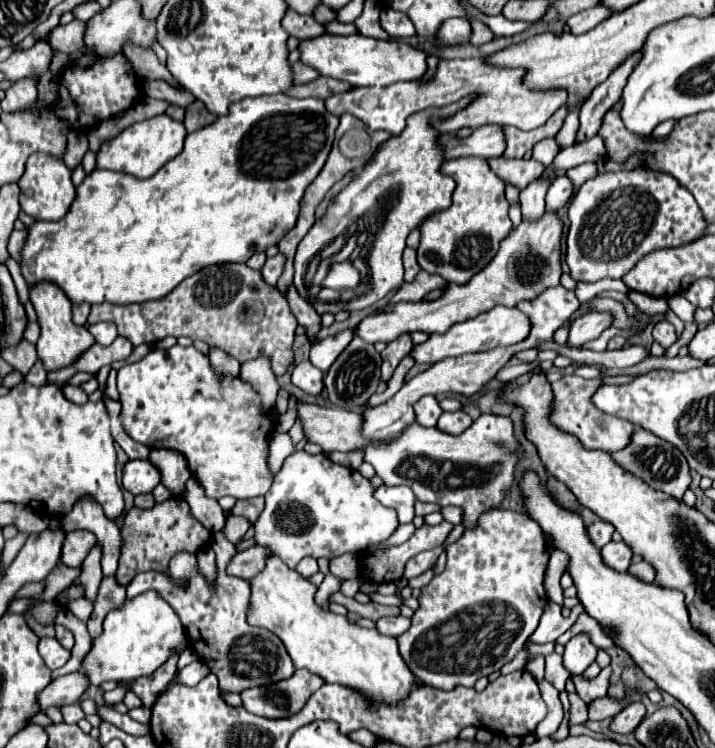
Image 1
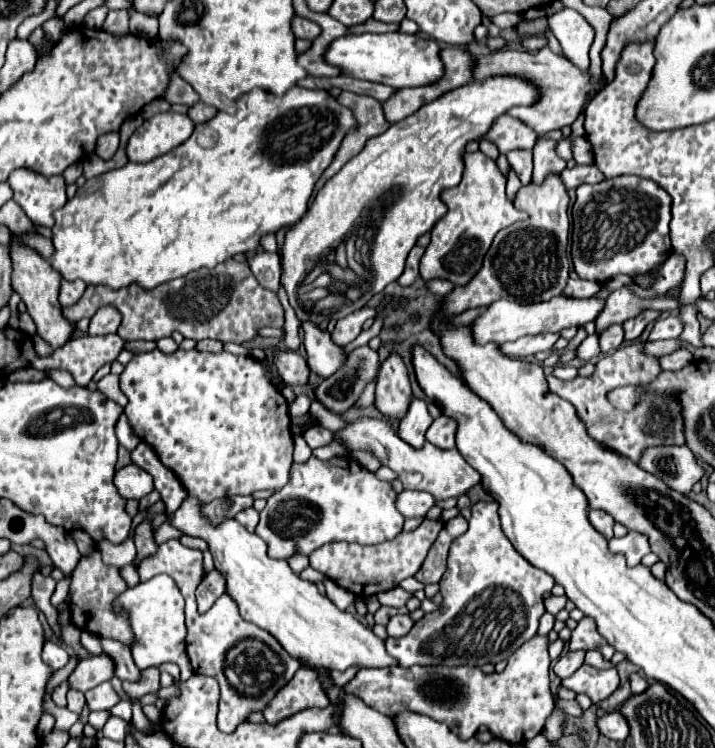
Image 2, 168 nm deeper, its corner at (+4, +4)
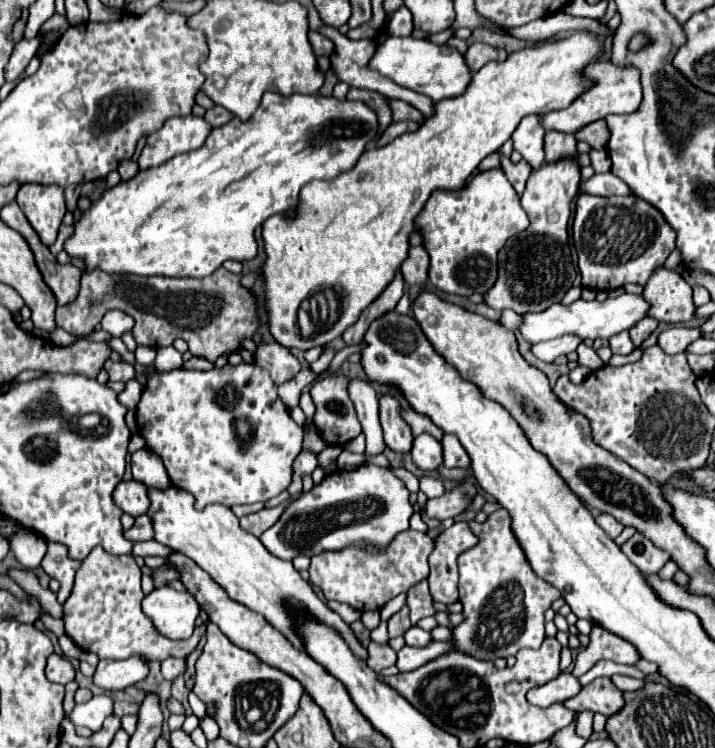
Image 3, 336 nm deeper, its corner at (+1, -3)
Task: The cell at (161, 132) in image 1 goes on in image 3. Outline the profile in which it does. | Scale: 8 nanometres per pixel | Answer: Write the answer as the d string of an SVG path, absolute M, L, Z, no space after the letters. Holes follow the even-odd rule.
M197 115L167 119L159 131L147 137L147 143L139 157L139 169L149 169L153 165L165 163L175 155L199 149L211 129L213 127Z

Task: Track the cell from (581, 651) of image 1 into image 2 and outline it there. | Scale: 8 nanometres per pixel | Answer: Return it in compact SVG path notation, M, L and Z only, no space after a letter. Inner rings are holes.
M568 650L560 660L554 664L554 672L558 678L566 678L574 674L584 664L584 652L582 650Z

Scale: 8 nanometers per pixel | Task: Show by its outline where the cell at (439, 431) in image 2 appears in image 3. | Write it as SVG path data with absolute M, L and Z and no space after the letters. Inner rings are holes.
M445 435L441 445L443 445L443 465L447 469L469 469L471 459L455 435Z

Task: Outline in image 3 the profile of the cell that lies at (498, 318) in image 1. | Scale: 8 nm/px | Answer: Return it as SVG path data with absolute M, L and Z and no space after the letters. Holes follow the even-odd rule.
M623 293L619 297L609 297L605 301L575 301L571 305L551 305L549 309L541 311L541 313L529 313L523 315L523 325L521 325L521 333L529 343L539 343L539 341L547 341L547 339L555 339L561 337L565 333L575 333L581 335L583 339L597 339L597 337L613 337L621 331L629 331L631 327L635 327L649 311L649 303L643 299L643 295L633 295L633 293Z

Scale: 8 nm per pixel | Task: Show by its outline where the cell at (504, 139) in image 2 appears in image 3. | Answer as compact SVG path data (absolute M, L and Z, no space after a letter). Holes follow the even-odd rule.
M527 115L517 131L513 133L513 145L515 151L523 155L523 159L533 167L541 167L545 161L545 149L543 149L543 135L545 129L541 125L541 115Z

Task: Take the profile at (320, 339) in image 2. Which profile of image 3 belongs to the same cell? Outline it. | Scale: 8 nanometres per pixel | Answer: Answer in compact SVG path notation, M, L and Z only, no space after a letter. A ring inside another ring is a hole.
M351 379L349 395L351 395L353 403L355 403L355 411L359 415L361 425L363 425L363 433L365 433L365 441L367 441L365 455L367 457L375 457L375 455L385 451L383 431L381 431L381 423L379 423L377 393L371 387L371 383L359 381L359 379Z

